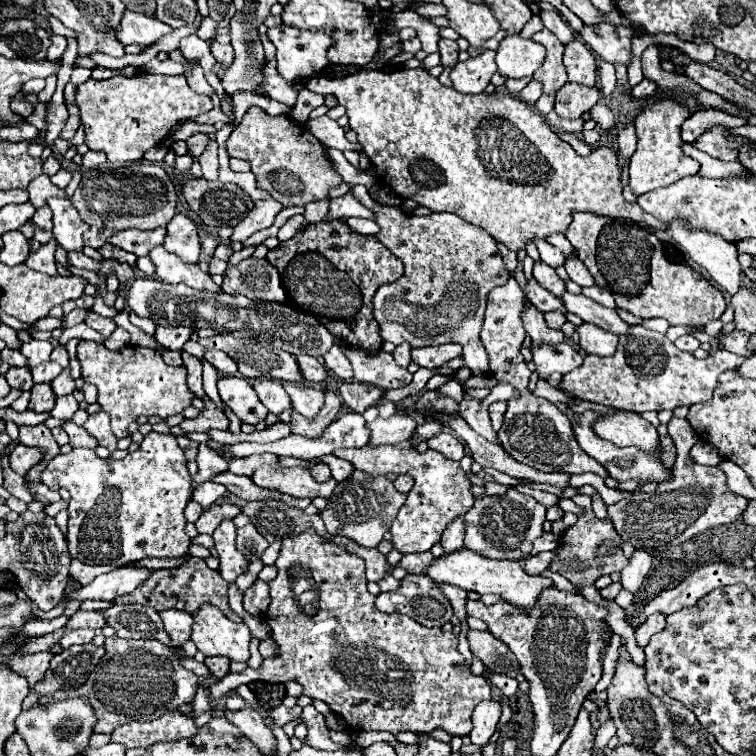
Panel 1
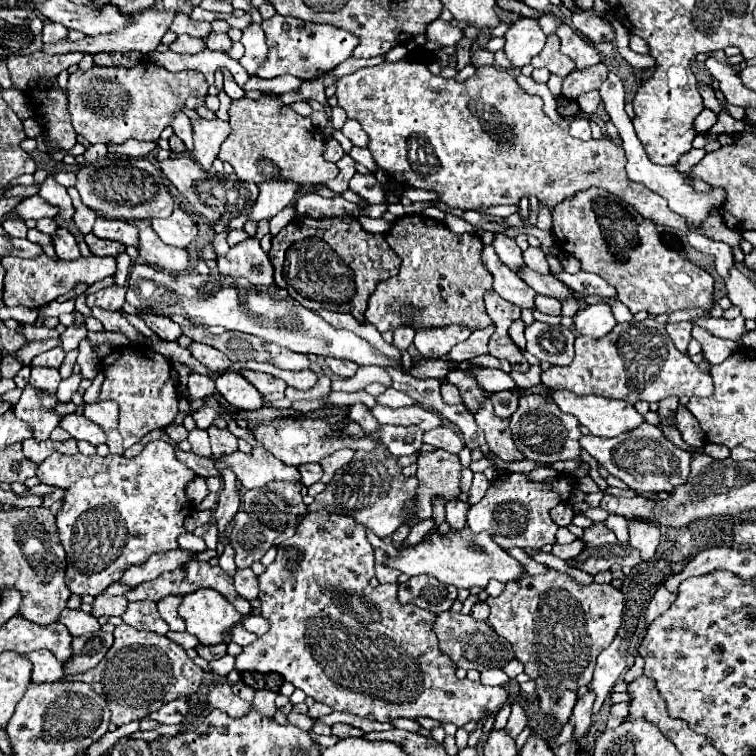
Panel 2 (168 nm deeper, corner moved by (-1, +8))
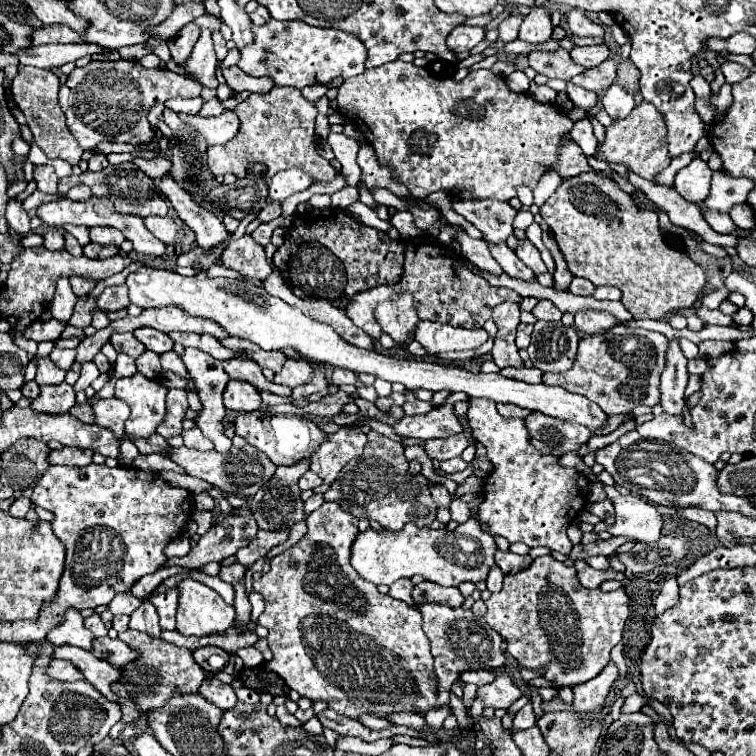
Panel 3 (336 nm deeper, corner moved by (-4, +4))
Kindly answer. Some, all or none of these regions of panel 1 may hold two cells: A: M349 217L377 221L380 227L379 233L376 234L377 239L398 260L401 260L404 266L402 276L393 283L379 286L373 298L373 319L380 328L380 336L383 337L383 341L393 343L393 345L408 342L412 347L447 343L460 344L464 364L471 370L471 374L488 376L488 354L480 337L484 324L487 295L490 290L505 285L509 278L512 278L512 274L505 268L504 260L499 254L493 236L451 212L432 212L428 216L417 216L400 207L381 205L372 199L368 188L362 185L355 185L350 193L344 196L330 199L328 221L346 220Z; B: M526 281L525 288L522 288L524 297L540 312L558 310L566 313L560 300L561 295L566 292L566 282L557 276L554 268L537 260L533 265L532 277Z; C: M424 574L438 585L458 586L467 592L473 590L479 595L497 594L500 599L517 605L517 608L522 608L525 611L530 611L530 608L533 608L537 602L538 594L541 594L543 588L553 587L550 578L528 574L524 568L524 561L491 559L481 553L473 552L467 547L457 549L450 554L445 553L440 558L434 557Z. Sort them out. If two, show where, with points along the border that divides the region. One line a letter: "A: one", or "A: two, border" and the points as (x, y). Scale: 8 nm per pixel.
A: two, border (350, 193), (373, 213), (376, 220)
B: two, border (532, 276), (541, 286), (559, 297)
C: one

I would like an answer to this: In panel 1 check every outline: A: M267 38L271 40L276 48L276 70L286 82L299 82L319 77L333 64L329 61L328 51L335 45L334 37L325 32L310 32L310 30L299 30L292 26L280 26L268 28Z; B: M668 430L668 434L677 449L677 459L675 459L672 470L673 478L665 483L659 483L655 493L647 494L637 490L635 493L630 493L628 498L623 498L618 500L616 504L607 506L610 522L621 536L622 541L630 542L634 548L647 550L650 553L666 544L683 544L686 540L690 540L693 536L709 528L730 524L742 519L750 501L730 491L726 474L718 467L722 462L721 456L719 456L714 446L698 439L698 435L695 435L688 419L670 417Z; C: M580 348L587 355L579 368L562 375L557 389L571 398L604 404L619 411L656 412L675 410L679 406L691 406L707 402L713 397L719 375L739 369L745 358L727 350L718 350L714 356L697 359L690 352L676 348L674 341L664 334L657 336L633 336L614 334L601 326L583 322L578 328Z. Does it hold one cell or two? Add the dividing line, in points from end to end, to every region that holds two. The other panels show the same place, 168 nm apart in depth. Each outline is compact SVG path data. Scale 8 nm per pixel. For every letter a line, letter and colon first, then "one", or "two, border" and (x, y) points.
A: one
B: two, border (698, 439), (689, 450), (690, 456), (697, 463), (717, 466)
C: two, border (618, 335), (616, 347), (611, 354), (606, 356), (587, 354)

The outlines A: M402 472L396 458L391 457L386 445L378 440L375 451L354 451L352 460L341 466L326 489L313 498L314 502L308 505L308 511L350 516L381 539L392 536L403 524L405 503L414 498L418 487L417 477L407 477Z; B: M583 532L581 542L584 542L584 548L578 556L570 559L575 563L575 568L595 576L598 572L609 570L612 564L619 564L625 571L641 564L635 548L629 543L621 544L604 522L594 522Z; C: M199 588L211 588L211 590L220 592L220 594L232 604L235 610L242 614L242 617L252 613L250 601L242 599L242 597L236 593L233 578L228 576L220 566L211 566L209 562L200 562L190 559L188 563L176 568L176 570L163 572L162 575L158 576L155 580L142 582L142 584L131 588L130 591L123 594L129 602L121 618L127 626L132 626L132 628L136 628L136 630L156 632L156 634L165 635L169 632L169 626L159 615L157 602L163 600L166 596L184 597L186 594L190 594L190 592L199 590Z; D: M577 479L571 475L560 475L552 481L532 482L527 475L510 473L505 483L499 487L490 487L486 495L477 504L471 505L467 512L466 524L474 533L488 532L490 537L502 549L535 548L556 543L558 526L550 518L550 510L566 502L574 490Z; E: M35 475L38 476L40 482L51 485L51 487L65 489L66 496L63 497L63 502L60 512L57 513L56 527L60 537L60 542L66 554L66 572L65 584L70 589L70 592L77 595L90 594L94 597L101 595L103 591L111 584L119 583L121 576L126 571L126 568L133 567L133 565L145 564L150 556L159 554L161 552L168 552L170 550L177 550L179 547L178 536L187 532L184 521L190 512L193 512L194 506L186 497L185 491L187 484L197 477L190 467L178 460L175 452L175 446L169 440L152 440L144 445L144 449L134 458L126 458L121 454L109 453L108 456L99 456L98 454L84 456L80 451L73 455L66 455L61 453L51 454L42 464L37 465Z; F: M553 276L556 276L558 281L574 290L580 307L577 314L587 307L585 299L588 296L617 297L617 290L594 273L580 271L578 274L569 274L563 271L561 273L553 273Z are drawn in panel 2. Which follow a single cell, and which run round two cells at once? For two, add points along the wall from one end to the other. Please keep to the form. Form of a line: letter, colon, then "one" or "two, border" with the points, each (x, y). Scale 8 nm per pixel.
A: one
B: one
C: two, border (129, 602), (151, 599), (156, 603)
D: one
E: one
F: one

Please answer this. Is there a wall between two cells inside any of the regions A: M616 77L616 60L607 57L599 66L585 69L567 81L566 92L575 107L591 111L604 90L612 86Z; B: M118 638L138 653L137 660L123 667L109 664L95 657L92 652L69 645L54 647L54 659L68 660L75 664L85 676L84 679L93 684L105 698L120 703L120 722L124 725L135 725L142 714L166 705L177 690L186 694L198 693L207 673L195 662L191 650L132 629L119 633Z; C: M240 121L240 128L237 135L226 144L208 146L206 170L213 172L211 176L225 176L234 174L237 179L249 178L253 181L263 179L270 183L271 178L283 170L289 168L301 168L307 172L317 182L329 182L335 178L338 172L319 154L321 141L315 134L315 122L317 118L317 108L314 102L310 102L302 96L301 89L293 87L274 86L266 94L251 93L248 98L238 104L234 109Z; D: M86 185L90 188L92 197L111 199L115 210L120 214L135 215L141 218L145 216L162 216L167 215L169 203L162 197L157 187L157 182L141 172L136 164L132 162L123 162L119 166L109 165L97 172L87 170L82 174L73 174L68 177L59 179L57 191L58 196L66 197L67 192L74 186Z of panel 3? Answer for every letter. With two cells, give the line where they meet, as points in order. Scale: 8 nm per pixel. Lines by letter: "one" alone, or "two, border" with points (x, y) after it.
A: two, border (570, 81), (585, 88), (600, 94)
B: two, border (122, 667), (120, 677), (111, 686), (118, 695), (120, 702)
C: one
D: one

